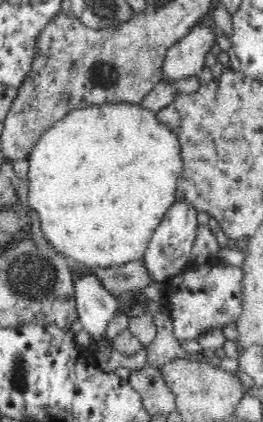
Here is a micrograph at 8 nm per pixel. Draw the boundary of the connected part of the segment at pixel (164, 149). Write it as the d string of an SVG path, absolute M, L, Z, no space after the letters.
M106 102L102 103L102 105L71 109L40 135L30 152L28 160L29 172L27 179L29 180L29 193L27 200L39 213L41 226L47 240L60 253L66 255L71 262L88 265L96 269L124 265L145 255L153 233L162 221L166 209L174 203L177 197L178 180L183 172L181 143L178 134L172 129L171 125L162 122L162 119L158 118L157 112L148 109L140 102Z

